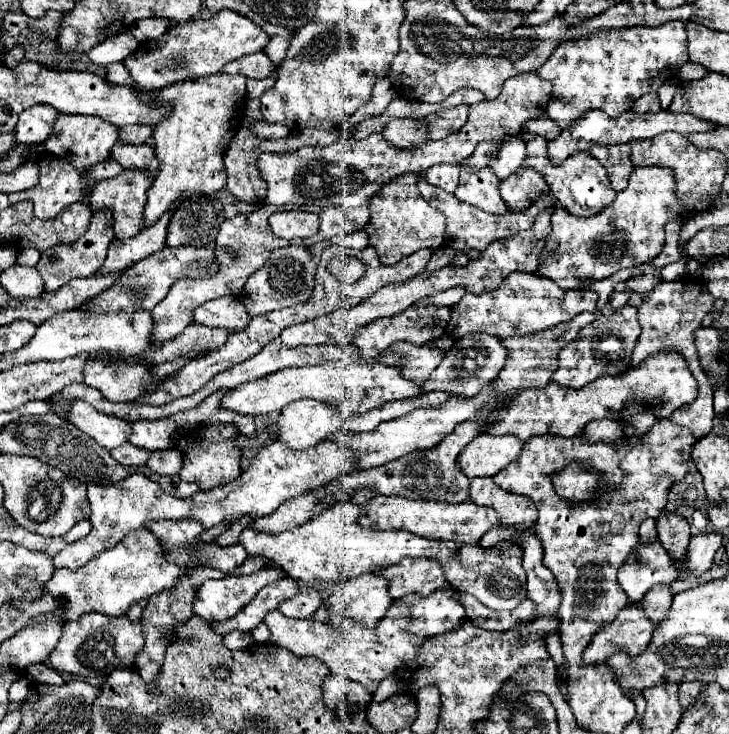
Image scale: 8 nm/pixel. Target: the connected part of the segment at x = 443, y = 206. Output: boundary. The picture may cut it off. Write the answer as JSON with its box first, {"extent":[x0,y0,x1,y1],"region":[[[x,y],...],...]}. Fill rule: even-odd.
{"extent":[417,177,555,251],"region":[[[419,177],[419,181],[417,181],[417,189],[421,191],[421,195],[423,195],[435,209],[439,209],[439,211],[443,213],[443,217],[447,217],[447,229],[445,218],[445,231],[443,231],[443,245],[445,245],[445,247],[453,247],[453,249],[457,249],[457,251],[459,251],[459,249],[461,249],[461,251],[463,251],[463,249],[479,249],[479,251],[483,251],[483,249],[485,249],[491,241],[495,241],[495,239],[513,237],[513,235],[517,235],[519,231],[529,229],[529,227],[535,223],[535,217],[537,217],[539,213],[543,213],[543,211],[551,209],[551,205],[555,203],[555,197],[553,197],[549,191],[545,191],[543,195],[535,197],[535,201],[533,201],[529,207],[525,207],[523,211],[517,211],[517,213],[515,213],[513,209],[507,209],[507,213],[495,215],[495,213],[485,213],[485,211],[481,211],[479,207],[467,205],[467,203],[459,201],[459,199],[457,199],[455,195],[451,195],[451,193],[443,193],[443,189],[439,189],[439,187],[427,183],[423,177]]]}

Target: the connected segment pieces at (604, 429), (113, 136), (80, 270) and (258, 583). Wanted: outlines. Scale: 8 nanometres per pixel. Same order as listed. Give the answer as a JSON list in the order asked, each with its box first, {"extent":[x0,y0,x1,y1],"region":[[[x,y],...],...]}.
[{"extent":[581,419,623,441],"region":[[[599,419],[599,421],[591,421],[581,435],[587,441],[619,441],[623,437],[623,427],[619,421]]]},{"extent":[45,115,119,169],"region":[[[59,115],[55,121],[55,129],[51,137],[45,141],[47,151],[67,157],[71,165],[77,169],[87,169],[87,165],[95,165],[99,161],[105,161],[111,153],[111,147],[119,141],[119,127],[109,125],[101,117],[95,115]]]},{"extent":[37,209,113,291],"region":[[[101,209],[99,213],[93,213],[93,221],[81,239],[77,239],[75,243],[57,243],[41,253],[41,259],[37,263],[37,271],[43,277],[45,291],[57,291],[59,287],[67,285],[75,277],[93,275],[103,265],[103,261],[107,257],[107,247],[111,241],[113,241],[111,211]]]},{"extent":[193,565,283,625],"region":[[[267,565],[263,569],[259,569],[257,573],[251,573],[251,575],[227,575],[223,579],[207,579],[199,589],[197,589],[197,595],[195,595],[195,603],[193,603],[193,613],[197,617],[201,617],[203,621],[207,621],[209,625],[211,623],[219,623],[219,621],[225,621],[229,617],[233,617],[235,613],[239,613],[249,601],[251,597],[255,597],[255,593],[269,585],[269,583],[275,583],[279,579],[283,579],[283,569],[277,569],[275,565]]]}]

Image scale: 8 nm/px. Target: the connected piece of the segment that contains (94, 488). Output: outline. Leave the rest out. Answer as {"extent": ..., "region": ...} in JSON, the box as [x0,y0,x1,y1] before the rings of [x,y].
{"extent":[53,441,359,571],"region":[[[275,441],[263,447],[251,459],[251,465],[235,481],[219,485],[209,491],[199,491],[195,493],[195,497],[189,497],[189,499],[171,497],[169,493],[159,489],[155,481],[143,477],[141,473],[133,473],[131,477],[115,485],[89,485],[87,495],[91,503],[93,529],[85,539],[75,541],[73,545],[57,553],[53,559],[53,565],[75,571],[83,563],[87,563],[91,557],[95,557],[95,553],[101,553],[101,549],[115,545],[115,541],[121,541],[127,533],[135,529],[145,529],[147,521],[159,521],[159,519],[195,519],[203,523],[203,529],[211,529],[225,521],[227,529],[221,533],[215,545],[219,547],[237,545],[239,533],[255,517],[265,517],[273,513],[285,499],[299,497],[339,475],[351,473],[353,469],[359,469],[357,457],[353,455],[349,447],[341,447],[335,441],[323,441],[305,451],[297,451],[283,445],[281,441]]]}

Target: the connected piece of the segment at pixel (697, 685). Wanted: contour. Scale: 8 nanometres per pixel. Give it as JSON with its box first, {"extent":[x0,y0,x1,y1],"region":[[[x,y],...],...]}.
{"extent":[679,681,705,709],"region":[[[691,681],[691,683],[681,683],[679,685],[679,701],[685,709],[689,709],[695,701],[699,701],[697,697],[703,693],[703,687],[705,683],[701,681]]]}

